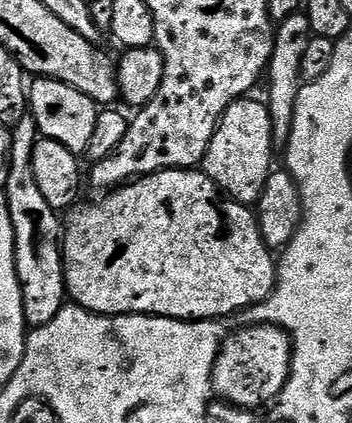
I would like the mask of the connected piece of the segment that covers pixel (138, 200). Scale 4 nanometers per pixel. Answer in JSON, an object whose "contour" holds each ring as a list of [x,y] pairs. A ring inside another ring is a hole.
{"contour":[[[192,168],[190,170],[158,170],[155,174],[146,174],[144,178],[134,179],[110,192],[104,193],[100,202],[91,202],[88,206],[82,204],[76,205],[70,211],[69,217],[66,219],[65,229],[61,234],[61,245],[63,248],[63,267],[65,268],[65,284],[67,285],[67,293],[70,301],[74,305],[91,310],[95,314],[150,314],[157,318],[182,318],[184,320],[227,320],[239,313],[240,310],[249,310],[256,306],[259,302],[263,302],[266,298],[270,298],[275,293],[275,276],[277,273],[277,258],[273,251],[267,247],[265,240],[259,231],[259,220],[256,211],[250,206],[245,206],[241,202],[234,202],[232,198],[224,197],[218,186],[212,178],[208,178],[202,169]]]}

